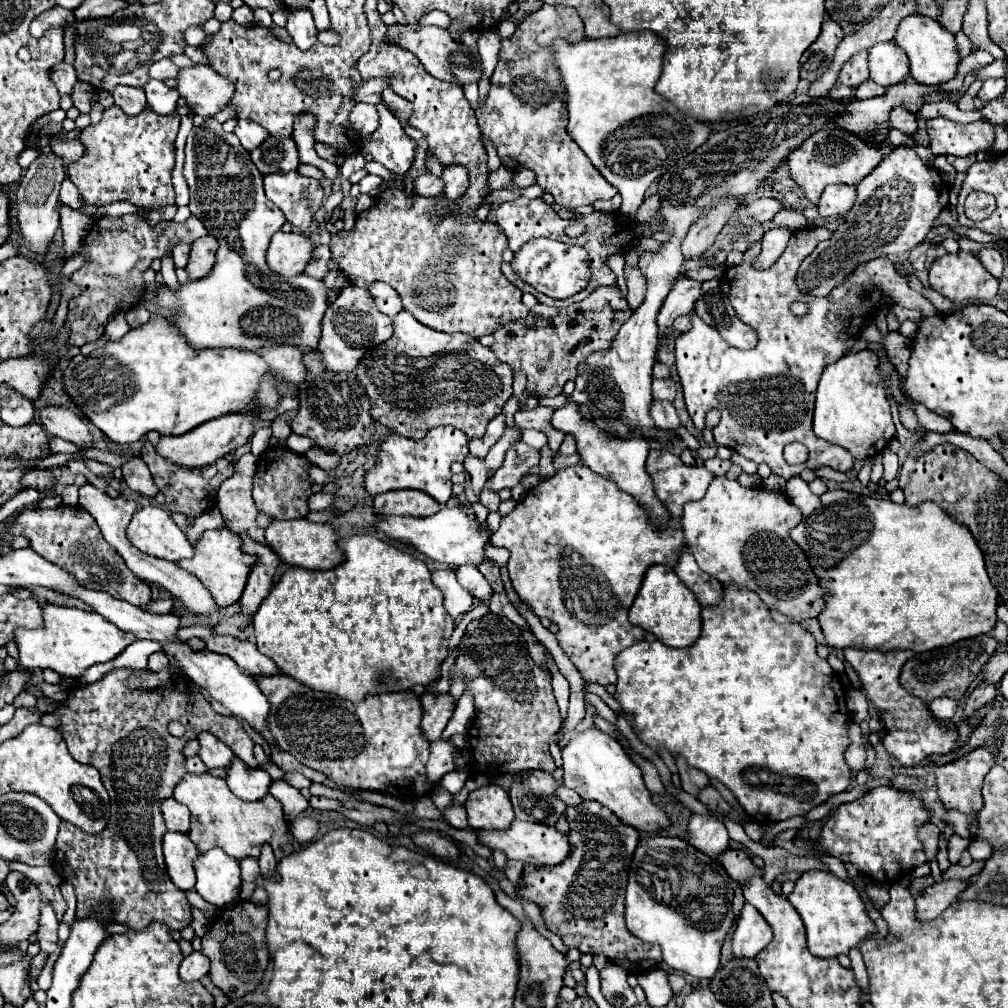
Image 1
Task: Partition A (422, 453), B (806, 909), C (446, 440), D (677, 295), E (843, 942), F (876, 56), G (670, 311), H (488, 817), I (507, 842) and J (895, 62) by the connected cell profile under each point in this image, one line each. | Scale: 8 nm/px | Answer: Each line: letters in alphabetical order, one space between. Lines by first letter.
A C
B E
D G
F J
H
I

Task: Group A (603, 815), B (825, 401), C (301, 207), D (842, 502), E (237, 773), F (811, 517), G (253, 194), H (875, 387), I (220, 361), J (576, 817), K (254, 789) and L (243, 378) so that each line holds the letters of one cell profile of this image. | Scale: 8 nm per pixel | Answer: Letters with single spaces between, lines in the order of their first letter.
A J
B H
C
D F
E K
G
I L

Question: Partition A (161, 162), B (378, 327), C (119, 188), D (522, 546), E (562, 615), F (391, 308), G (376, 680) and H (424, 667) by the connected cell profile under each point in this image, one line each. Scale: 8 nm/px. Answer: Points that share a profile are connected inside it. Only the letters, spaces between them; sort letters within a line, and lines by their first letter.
A C
B
D E
F
G H

